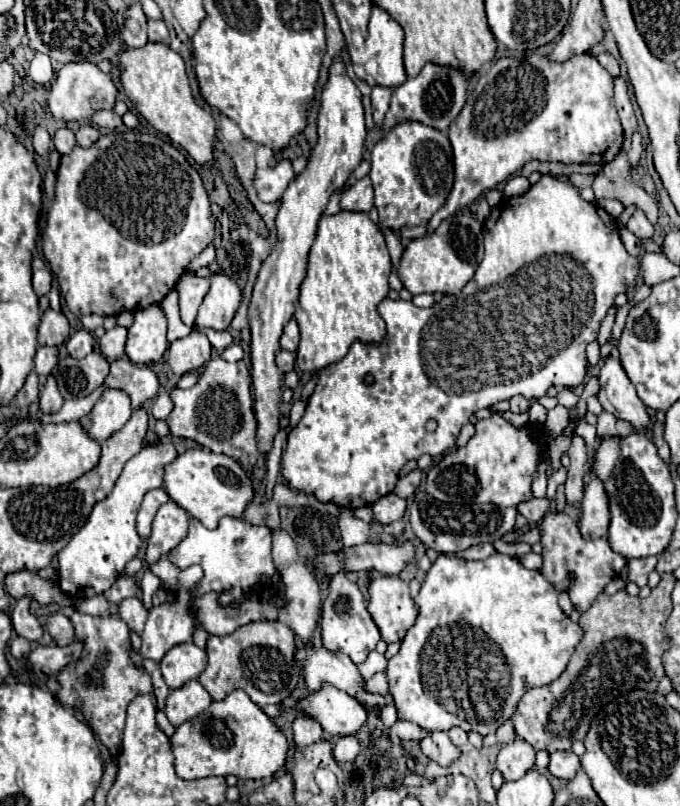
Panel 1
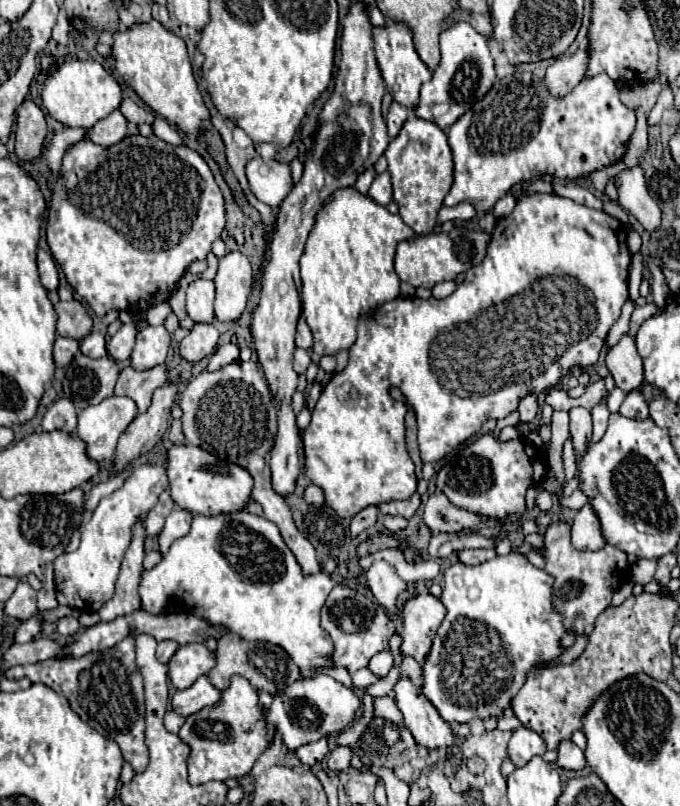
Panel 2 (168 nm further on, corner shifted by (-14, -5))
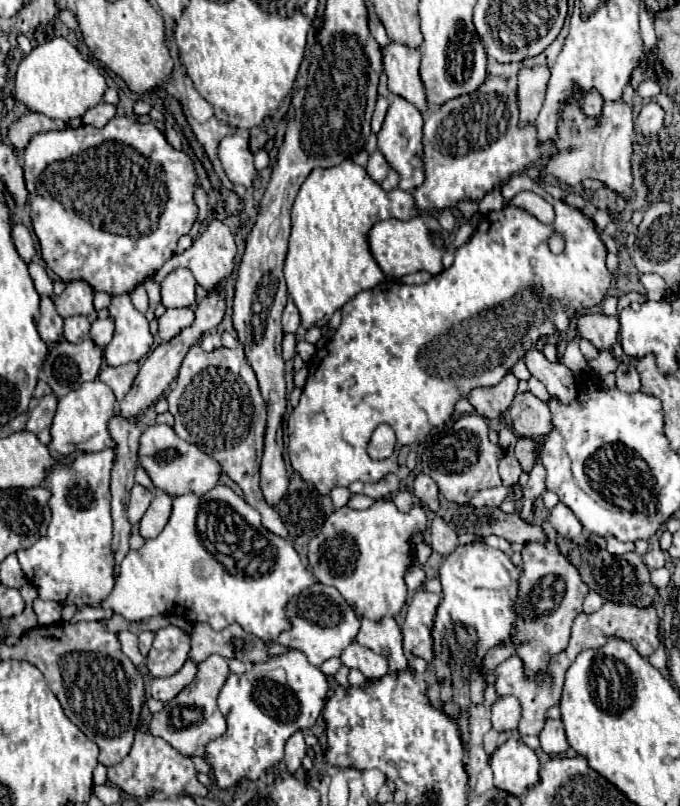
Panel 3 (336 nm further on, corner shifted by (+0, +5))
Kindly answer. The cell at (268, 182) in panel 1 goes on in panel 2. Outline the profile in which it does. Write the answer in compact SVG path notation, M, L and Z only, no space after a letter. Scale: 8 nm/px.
M261 156L253 158L247 164L247 180L251 184L253 194L261 202L269 204L271 208L279 208L283 198L287 198L287 194L293 188L291 166L275 162L275 160L265 164Z

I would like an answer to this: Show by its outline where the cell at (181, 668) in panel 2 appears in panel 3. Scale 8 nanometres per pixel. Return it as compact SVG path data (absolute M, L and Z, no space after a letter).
M167 626L155 632L151 652L145 658L151 676L173 676L187 660L191 638L177 626Z

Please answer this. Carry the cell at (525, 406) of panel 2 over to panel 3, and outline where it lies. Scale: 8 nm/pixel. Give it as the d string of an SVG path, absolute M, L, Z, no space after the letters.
M507 372L503 376L503 380L497 384L497 386L489 386L489 388L473 388L467 396L467 400L473 404L473 408L493 420L493 418L499 418L513 402L513 396L517 392L517 378Z

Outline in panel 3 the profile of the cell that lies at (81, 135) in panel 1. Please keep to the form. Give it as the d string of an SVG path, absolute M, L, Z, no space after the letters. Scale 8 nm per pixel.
M99 102L95 108L91 108L91 110L85 112L85 116L83 116L83 124L103 128L115 114L117 114L117 106L115 106L115 104Z

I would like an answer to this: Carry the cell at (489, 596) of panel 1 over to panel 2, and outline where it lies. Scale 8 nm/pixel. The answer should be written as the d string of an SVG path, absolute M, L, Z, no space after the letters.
M511 552L507 556L495 556L493 560L487 560L479 566L467 566L463 562L455 562L453 566L449 566L443 574L443 594L441 594L441 602L443 606L447 608L447 614L445 614L445 620L441 622L435 638L433 638L433 644L431 644L431 650L427 654L427 658L421 662L421 670L423 670L423 686L421 686L421 694L437 708L439 716L445 720L445 722L457 722L457 724L467 724L471 722L473 718L481 718L481 720L487 720L491 716L495 718L501 718L505 710L511 708L511 698L515 698L515 694L521 690L525 678L527 678L527 672L533 670L537 664L549 664L553 660L557 660L557 656L561 656L561 652L565 652L567 648L563 648L561 644L561 638L565 636L565 626L563 626L563 614L559 614L553 606L553 598L551 598L551 588L553 588L553 582L555 578L549 576L545 570L541 568L535 568L523 554L517 554L517 552Z

